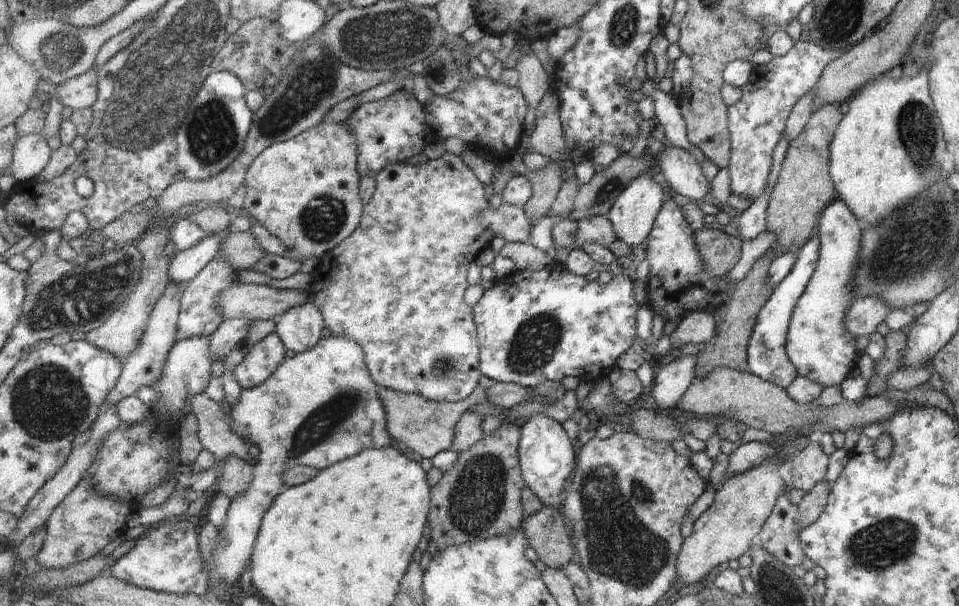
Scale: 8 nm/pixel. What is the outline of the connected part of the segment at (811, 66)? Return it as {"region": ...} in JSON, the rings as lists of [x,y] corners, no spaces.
{"region":[[[802,38],[784,56],[774,57],[765,65],[753,64],[750,80],[742,89],[742,98],[732,106],[728,106],[729,130],[732,138],[732,160],[729,161],[731,176],[730,190],[732,194],[744,196],[755,201],[763,193],[766,179],[770,174],[772,152],[783,136],[783,130],[794,105],[806,94],[810,93],[819,81],[820,75],[829,62],[841,57],[848,49],[829,51],[816,46],[812,41]]]}

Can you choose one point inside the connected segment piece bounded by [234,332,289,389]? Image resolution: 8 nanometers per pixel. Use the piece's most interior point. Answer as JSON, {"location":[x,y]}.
{"location":[261,363]}

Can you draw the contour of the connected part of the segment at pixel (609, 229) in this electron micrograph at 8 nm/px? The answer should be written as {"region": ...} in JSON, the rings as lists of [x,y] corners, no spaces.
{"region":[[[598,215],[579,221],[578,247],[588,243],[598,243],[613,248],[618,239],[614,223],[609,217]]]}

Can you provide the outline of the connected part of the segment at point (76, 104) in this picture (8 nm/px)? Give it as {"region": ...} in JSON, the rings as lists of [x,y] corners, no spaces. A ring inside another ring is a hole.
{"region":[[[95,66],[90,72],[74,77],[63,85],[46,83],[43,94],[58,95],[66,106],[72,107],[75,111],[92,109],[98,102],[100,94],[99,67]]]}

